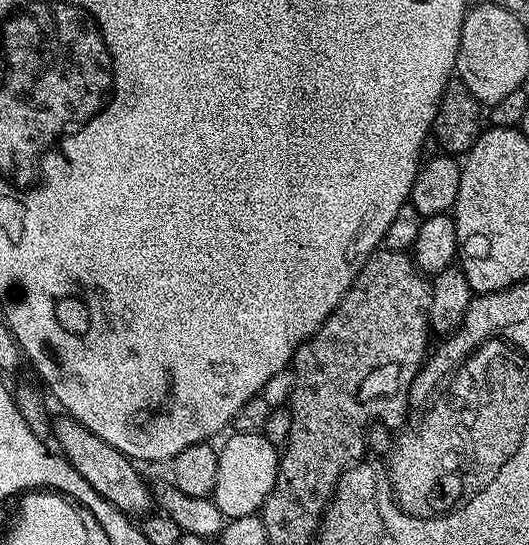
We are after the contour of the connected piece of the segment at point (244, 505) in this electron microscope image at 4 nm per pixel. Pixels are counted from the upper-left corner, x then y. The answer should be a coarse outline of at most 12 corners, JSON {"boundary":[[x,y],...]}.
{"boundary":[[233,432],[217,454],[213,505],[229,520],[260,513],[279,448]]}

